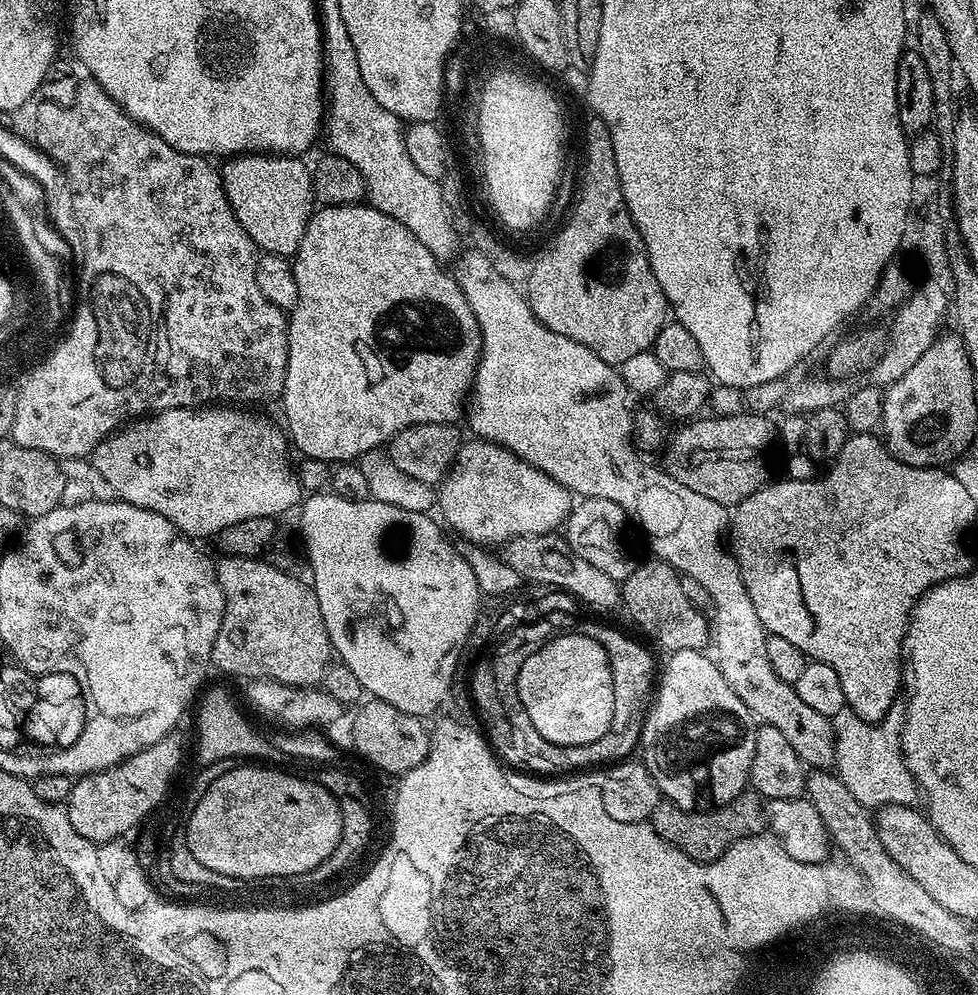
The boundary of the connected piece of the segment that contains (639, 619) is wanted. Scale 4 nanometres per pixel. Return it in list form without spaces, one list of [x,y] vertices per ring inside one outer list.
[[[655,558],[637,563],[634,574],[630,574],[622,582],[622,608],[628,611],[628,616],[653,640],[665,648],[665,653],[671,654],[678,650],[704,650],[710,644],[710,620],[701,609],[696,608],[686,598],[682,590],[681,575],[669,564]]]

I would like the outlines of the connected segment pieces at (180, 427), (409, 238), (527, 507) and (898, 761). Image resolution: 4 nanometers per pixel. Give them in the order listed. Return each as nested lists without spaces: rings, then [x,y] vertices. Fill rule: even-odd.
[[[236,406],[167,408],[164,411],[157,411],[155,414],[148,414],[143,418],[135,419],[127,426],[112,432],[94,449],[90,459],[92,465],[101,472],[102,478],[106,478],[106,482],[110,482],[110,486],[114,486],[119,499],[139,508],[154,510],[154,514],[162,514],[162,518],[169,520],[178,531],[189,538],[197,538],[196,536],[215,538],[222,530],[226,530],[226,526],[234,526],[234,522],[246,522],[246,518],[266,518],[267,516],[280,518],[283,512],[290,511],[292,507],[295,509],[302,500],[302,495],[300,496],[300,480],[296,477],[295,470],[292,469],[291,458],[288,457],[290,440],[286,435],[285,429],[279,423],[276,425],[274,421],[267,420],[264,416],[255,416],[252,412],[255,411],[241,410]]]
[[[367,203],[359,204],[330,204],[320,206],[313,211],[312,217],[308,219],[306,226],[306,234],[302,234],[302,242],[298,246],[294,257],[294,278],[298,282],[298,306],[294,306],[294,310],[288,316],[288,365],[286,366],[286,382],[282,393],[282,401],[284,400],[284,420],[287,435],[290,437],[291,443],[304,456],[309,456],[312,460],[329,460],[329,465],[335,466],[341,462],[356,462],[361,456],[365,456],[367,452],[374,452],[383,449],[389,440],[392,440],[402,430],[406,430],[410,426],[418,426],[419,424],[456,424],[461,419],[462,413],[466,408],[466,401],[469,399],[472,391],[472,381],[476,378],[476,368],[480,365],[480,351],[482,350],[482,338],[480,337],[480,326],[474,316],[474,310],[470,310],[470,302],[466,302],[466,294],[458,286],[455,275],[451,271],[448,272],[441,261],[434,258],[434,254],[430,254],[430,250],[426,250],[426,246],[422,246],[422,242],[418,242],[418,238],[414,238],[414,234],[410,234],[410,230],[406,230],[406,226],[402,226],[402,222],[398,222],[394,218],[390,218],[390,214],[382,214],[382,210],[369,206]],[[421,324],[420,332],[428,339],[428,356],[416,356],[409,362],[405,368],[400,368],[400,360],[396,355],[400,352],[399,340],[403,336],[412,336],[416,332],[416,327]]]
[[[479,438],[469,441],[469,444],[468,441],[461,443],[456,463],[448,469],[448,475],[438,488],[438,512],[444,515],[443,523],[448,523],[457,532],[457,537],[470,540],[473,544],[503,546],[519,536],[547,536],[555,533],[567,521],[574,503],[573,493],[510,450]]]
[[[903,703],[892,704],[887,714],[876,724],[860,720],[858,714],[854,714],[847,706],[837,716],[831,717],[836,739],[835,771],[843,784],[852,790],[854,798],[858,798],[858,802],[862,802],[866,809],[875,810],[890,804],[913,806],[917,803],[916,799],[921,799],[922,793],[906,766],[900,745],[905,711]]]

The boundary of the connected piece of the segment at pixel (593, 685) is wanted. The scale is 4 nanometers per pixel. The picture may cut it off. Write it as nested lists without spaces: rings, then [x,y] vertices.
[[[579,630],[567,632],[545,639],[545,644],[540,644],[536,652],[526,658],[518,674],[518,698],[522,698],[522,706],[526,706],[530,722],[534,722],[534,730],[538,730],[542,738],[558,746],[582,746],[613,731],[614,691],[611,666],[608,665],[606,650],[594,638],[584,636]]]

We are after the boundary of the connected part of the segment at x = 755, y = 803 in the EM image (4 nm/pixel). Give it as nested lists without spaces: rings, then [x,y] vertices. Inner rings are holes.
[[[745,790],[724,808],[711,810],[689,810],[676,808],[667,802],[660,802],[650,817],[652,828],[678,850],[682,850],[692,860],[716,860],[734,842],[742,838],[759,836],[766,828],[766,804],[759,792]]]

